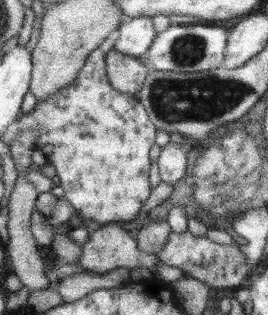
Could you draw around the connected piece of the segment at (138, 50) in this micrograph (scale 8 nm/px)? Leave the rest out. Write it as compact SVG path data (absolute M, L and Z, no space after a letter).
M130 17L128 22L122 21L117 30L118 38L113 44L113 49L135 58L145 54L156 34L151 17Z

